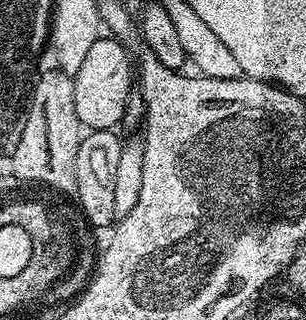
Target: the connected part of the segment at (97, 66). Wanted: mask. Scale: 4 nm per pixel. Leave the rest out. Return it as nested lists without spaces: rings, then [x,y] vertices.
[[[100,37],[96,41],[96,45],[92,45],[92,49],[88,49],[88,53],[84,56],[84,61],[80,65],[80,69],[73,75],[74,81],[74,104],[76,105],[76,117],[82,123],[83,128],[90,131],[108,131],[117,128],[117,123],[121,124],[126,115],[126,102],[132,94],[132,55],[127,48],[123,47],[117,39],[113,37]]]

